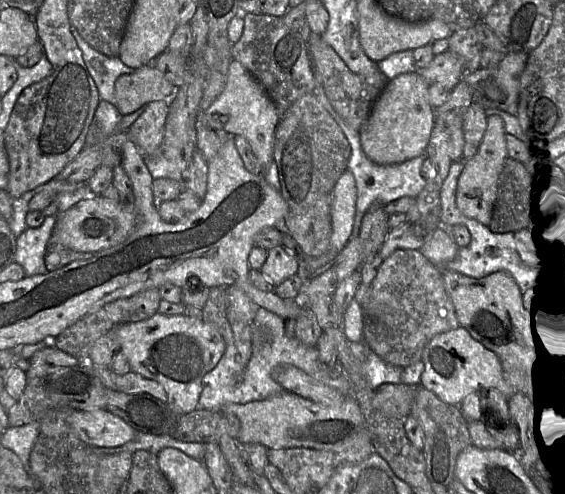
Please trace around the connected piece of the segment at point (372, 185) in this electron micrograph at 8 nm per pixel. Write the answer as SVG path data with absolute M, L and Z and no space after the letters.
M314 71L315 87L313 93L321 105L330 113L333 119L340 126L351 146L351 154L348 162L348 169L352 172L356 183L356 213L351 238L359 236L361 224L364 215L372 203L378 202L387 205L401 197L416 198L426 184L426 178L420 172L424 154L407 160L405 162L393 165L380 165L371 161L362 149L360 131L351 127L333 108L328 97L325 94L322 79L318 72Z

